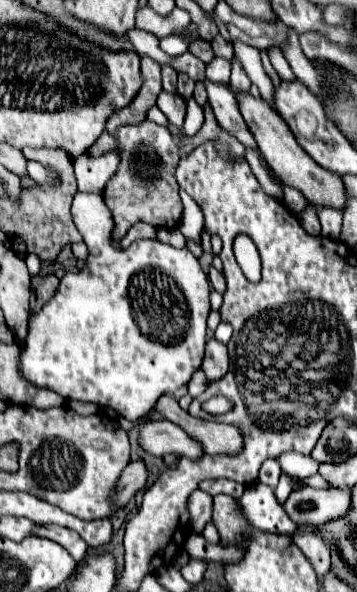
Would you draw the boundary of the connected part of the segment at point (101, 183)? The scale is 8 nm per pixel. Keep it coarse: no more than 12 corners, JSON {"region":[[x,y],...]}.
{"region":[[113,151],[75,159],[77,191],[101,195],[117,171]]}

